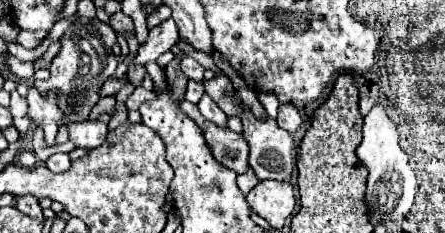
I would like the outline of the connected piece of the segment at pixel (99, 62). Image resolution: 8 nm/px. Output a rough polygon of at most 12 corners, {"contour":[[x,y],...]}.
{"contour":[[74,23],[40,95],[58,97],[60,125],[84,121],[116,71],[116,33]]}

